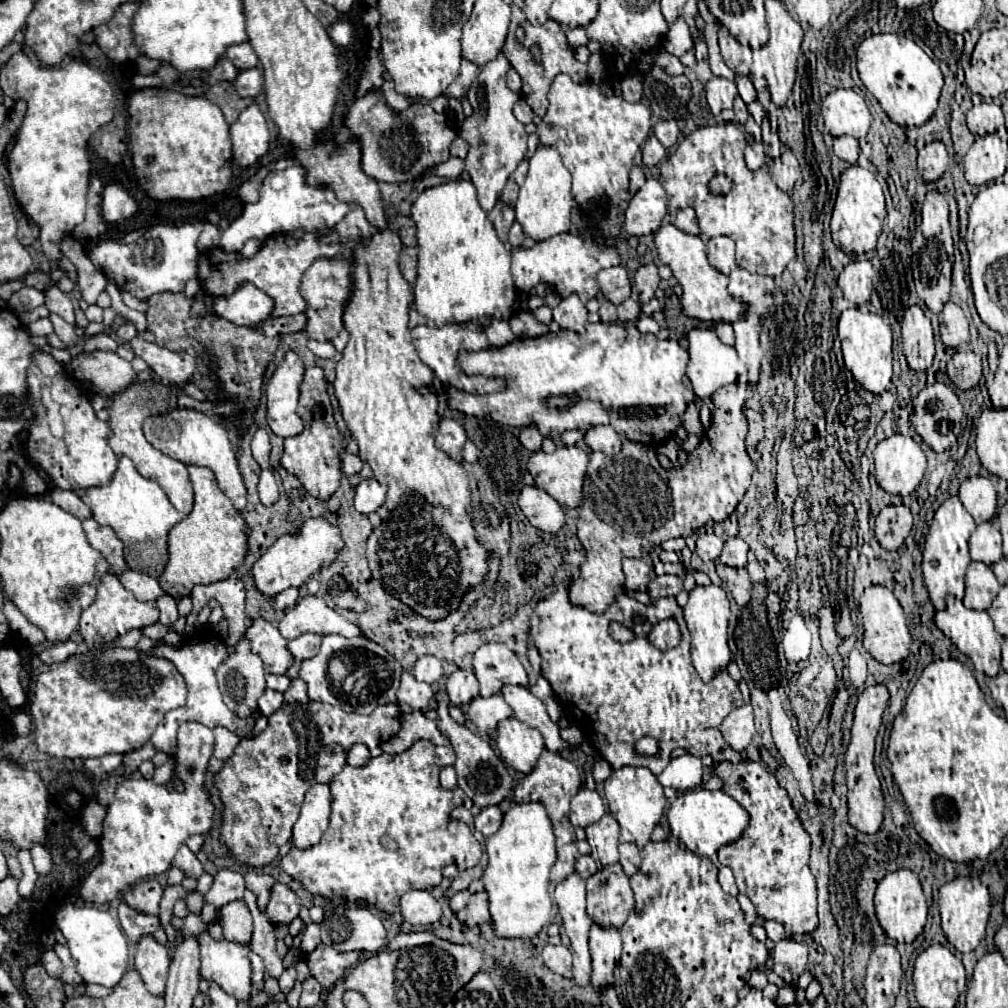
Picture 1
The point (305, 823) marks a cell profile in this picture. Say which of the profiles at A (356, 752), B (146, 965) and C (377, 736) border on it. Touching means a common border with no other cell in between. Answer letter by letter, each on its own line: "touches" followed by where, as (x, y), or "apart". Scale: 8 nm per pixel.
A: apart
B: apart
C: touches (301, 805)

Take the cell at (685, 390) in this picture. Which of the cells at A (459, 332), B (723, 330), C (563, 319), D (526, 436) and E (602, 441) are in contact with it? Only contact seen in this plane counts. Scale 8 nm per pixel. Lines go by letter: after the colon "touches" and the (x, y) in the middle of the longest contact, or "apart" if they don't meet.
A: touches (475, 375)
B: apart
C: touches (574, 330)
D: touches (535, 426)
E: touches (607, 424)

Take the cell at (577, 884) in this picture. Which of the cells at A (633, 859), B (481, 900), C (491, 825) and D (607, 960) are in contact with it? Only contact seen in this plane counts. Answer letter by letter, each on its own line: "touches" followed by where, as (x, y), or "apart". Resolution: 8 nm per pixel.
A: apart
B: apart
C: apart
D: touches (590, 953)

